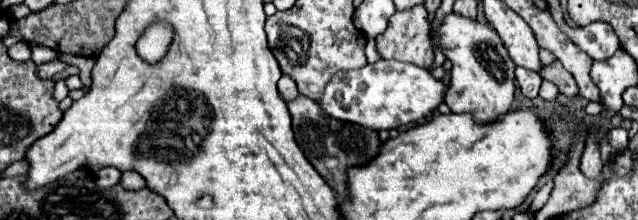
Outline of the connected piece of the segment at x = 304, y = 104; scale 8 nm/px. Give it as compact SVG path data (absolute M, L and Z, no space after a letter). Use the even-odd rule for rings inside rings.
M296 96L294 100L290 100L288 110L292 116L292 128L294 128L296 142L306 154L306 158L310 160L310 164L318 170L318 174L326 180L326 184L334 188L334 192L338 192L340 196L346 196L344 172L348 166L364 164L372 156L376 156L382 144L378 140L378 132L350 124L350 122L336 120L332 116L324 116L324 112L320 110L320 104L314 100L308 100L306 96Z

